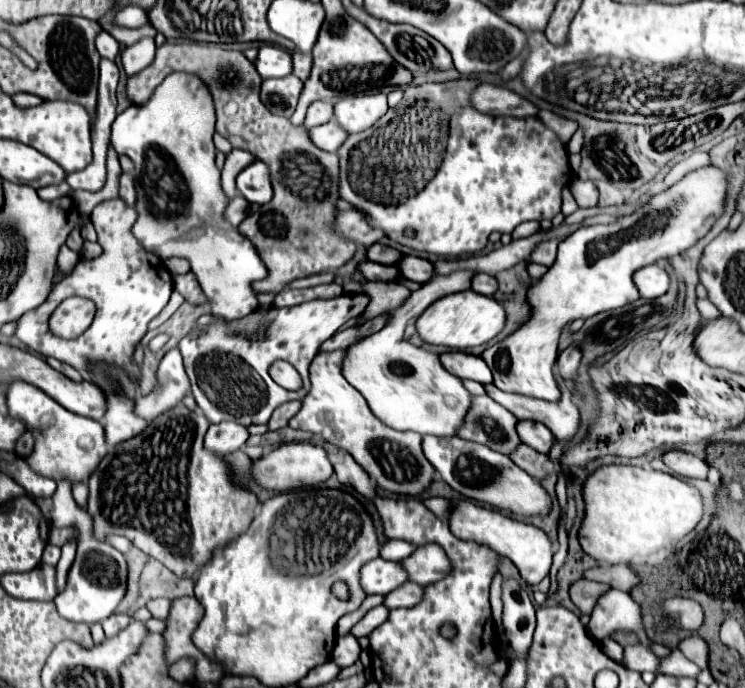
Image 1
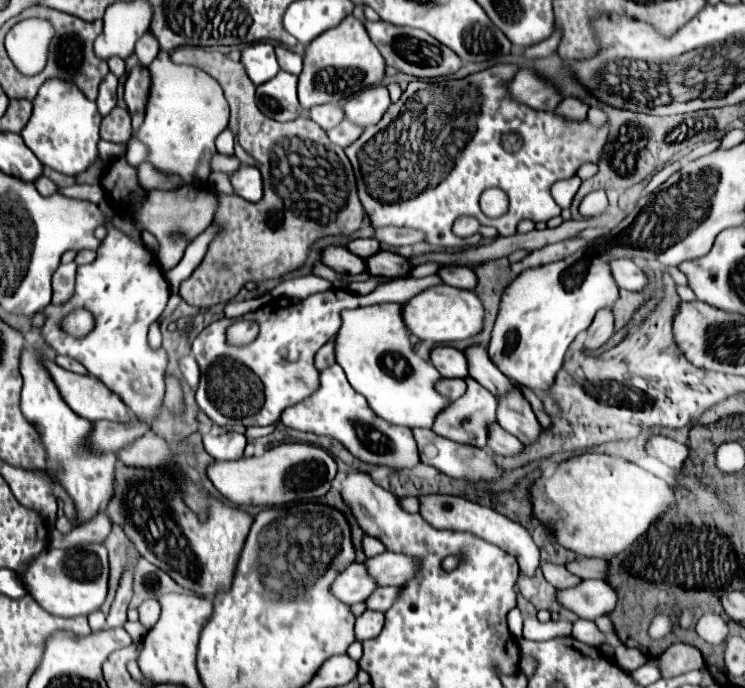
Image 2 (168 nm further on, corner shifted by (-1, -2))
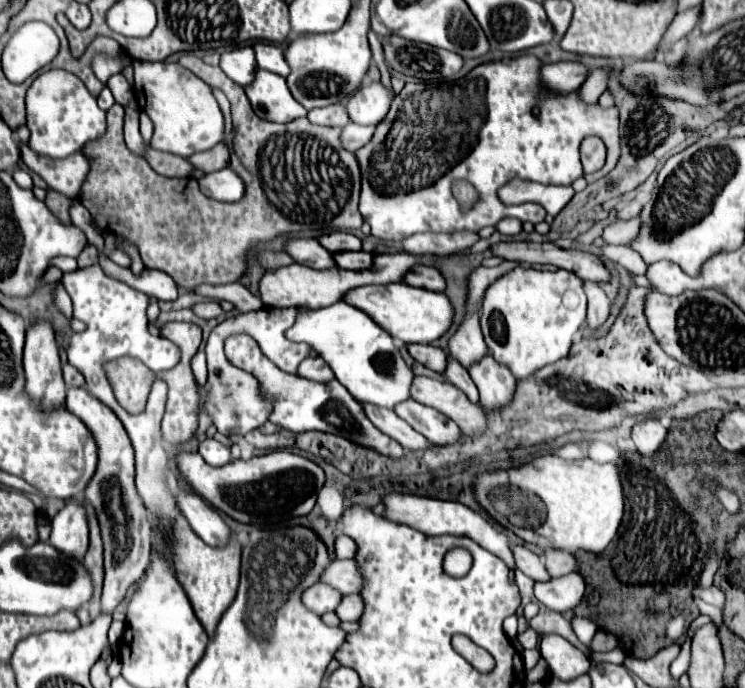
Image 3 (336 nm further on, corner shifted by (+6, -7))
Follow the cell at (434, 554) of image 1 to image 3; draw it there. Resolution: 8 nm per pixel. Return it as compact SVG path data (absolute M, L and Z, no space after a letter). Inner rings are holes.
M334 559L322 571L320 583L326 583L326 585L334 587L342 595L346 595L346 593L360 593L360 589L362 589L362 575L358 571L356 561L350 561L350 559L338 561L338 559Z

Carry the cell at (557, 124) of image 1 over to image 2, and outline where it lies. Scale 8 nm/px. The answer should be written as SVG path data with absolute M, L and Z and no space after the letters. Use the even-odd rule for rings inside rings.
M565 98L557 108L555 108L555 114L559 114L559 116L563 116L563 118L567 118L567 120L585 120L585 116L587 116L587 106L583 104L583 102L579 102L579 100L575 100L575 98Z

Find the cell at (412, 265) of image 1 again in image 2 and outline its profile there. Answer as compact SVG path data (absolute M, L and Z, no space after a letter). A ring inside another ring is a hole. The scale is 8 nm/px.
M377 252L377 256L369 258L369 274L385 276L385 278L405 278L413 268L411 260L393 252Z

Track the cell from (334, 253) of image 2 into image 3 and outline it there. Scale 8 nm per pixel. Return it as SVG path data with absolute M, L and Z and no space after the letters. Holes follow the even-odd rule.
M288 239L286 241L286 253L296 263L312 267L312 269L330 269L330 267L334 267L332 253L326 251L322 245L318 245L316 239Z

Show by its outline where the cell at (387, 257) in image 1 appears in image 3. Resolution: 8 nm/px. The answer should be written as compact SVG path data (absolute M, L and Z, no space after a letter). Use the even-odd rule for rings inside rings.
M334 231L328 235L318 237L318 243L328 249L330 253L340 253L340 251L358 251L362 249L362 241L358 237L354 237L352 233L342 233L342 231Z

